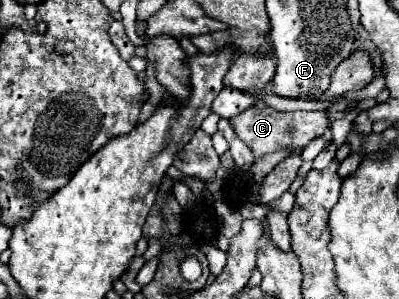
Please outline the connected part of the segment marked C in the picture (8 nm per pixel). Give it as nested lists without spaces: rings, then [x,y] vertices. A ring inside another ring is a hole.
[[[250,106],[244,112],[230,118],[230,124],[238,134],[238,138],[250,146],[254,158],[260,158],[280,148],[292,148],[292,154],[300,154],[302,148],[306,148],[314,138],[320,138],[324,134],[324,130],[330,126],[330,120],[326,112],[278,112],[270,106],[266,108]]]

